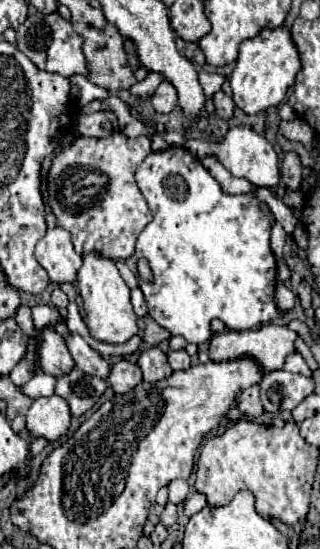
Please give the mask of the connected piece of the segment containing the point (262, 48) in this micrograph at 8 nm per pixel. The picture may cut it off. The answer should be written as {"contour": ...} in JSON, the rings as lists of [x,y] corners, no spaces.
{"contour":[[[285,27],[261,29],[259,35],[243,41],[239,47],[237,67],[229,77],[235,105],[249,115],[265,111],[269,107],[277,107],[285,99],[287,89],[293,85],[299,69],[301,69],[301,57],[291,39],[289,29]]]}

